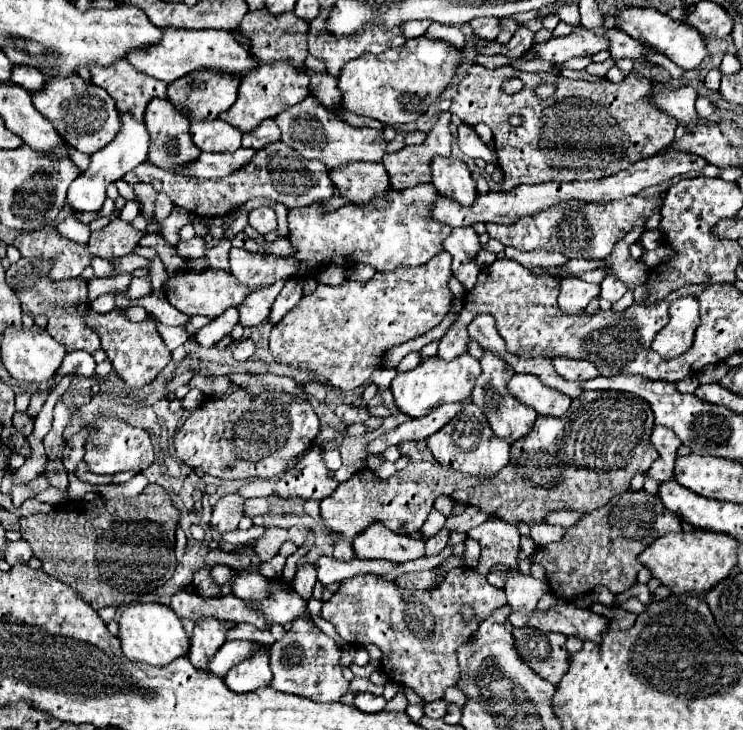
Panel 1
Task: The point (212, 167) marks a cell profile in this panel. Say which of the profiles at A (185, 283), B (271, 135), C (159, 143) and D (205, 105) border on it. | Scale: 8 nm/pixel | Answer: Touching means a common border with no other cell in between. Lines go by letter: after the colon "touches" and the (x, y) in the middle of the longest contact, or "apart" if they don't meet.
A: apart
B: touches (248, 147)
C: touches (195, 161)
D: apart

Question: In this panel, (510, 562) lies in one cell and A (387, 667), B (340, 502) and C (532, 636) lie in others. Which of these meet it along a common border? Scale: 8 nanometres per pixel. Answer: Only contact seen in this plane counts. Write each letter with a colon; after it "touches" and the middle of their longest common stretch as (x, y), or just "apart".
A: touches (480, 572)
B: touches (502, 521)
C: apart

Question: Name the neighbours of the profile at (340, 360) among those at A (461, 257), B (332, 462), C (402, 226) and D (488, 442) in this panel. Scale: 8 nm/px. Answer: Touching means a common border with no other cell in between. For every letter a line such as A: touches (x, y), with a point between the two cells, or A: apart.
A: touches (451, 261)
B: apart
C: touches (410, 265)
D: apart

